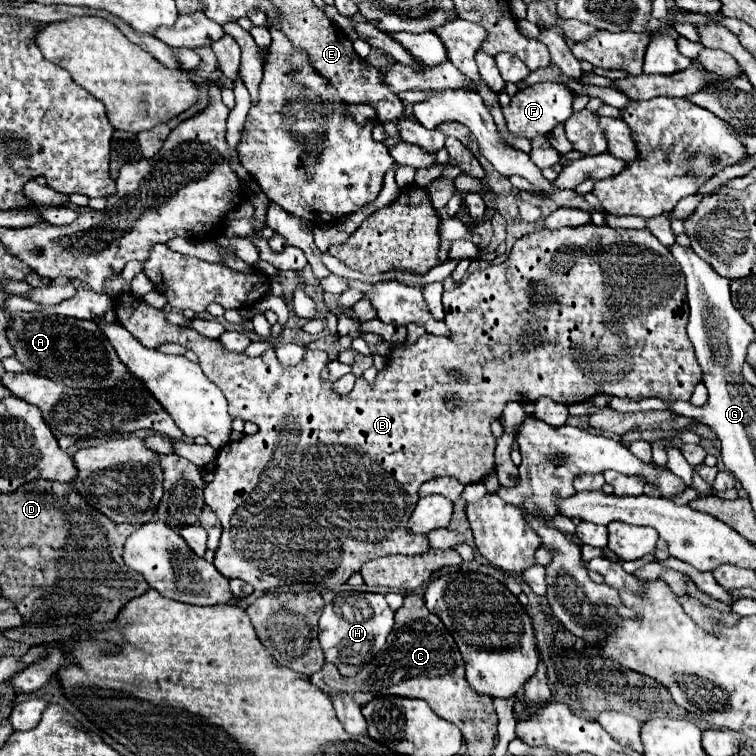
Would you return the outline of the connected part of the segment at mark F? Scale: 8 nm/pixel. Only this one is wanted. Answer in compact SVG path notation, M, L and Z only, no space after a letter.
M539 82L533 86L525 86L515 96L511 96L509 106L503 108L507 128L509 132L517 136L525 136L529 140L539 134L549 134L555 126L567 122L567 118L573 114L573 99L574 95L571 90L559 82Z

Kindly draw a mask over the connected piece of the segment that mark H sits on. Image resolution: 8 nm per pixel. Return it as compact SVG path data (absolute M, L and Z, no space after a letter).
M343 590L337 592L331 604L325 604L319 620L319 642L325 660L335 664L343 676L353 676L371 662L373 656L385 646L385 638L393 628L393 610L387 606L383 594Z

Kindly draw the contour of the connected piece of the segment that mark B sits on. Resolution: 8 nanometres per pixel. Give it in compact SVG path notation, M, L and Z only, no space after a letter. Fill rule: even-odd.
M587 224L581 228L563 228L563 230L537 230L531 234L521 236L507 260L503 264L487 266L481 270L475 270L469 280L459 284L451 292L443 292L443 306L445 306L445 324L451 330L449 338L441 336L431 336L423 334L413 346L401 344L393 348L393 356L387 358L387 368L379 372L375 388L371 388L365 380L357 380L353 390L347 396L333 396L329 392L331 382L321 382L321 370L327 368L327 354L323 350L307 350L305 360L293 368L285 368L277 362L275 350L267 350L257 358L249 358L245 354L235 354L235 352L225 352L225 348L219 344L219 340L211 340L205 336L199 336L199 332L191 328L181 328L175 324L169 324L165 320L165 312L157 310L149 304L145 304L141 298L133 294L119 294L113 300L113 312L117 320L147 348L157 348L159 344L165 342L175 342L185 346L187 350L193 350L199 356L199 366L205 372L205 376L225 394L229 402L229 412L231 418L241 418L255 422L259 426L257 434L245 436L237 442L229 442L223 448L219 448L217 458L215 458L215 478L211 484L205 488L205 502L211 506L211 510L219 516L223 524L223 534L221 542L215 550L215 560L213 566L225 576L225 578L241 578L249 582L255 590L263 592L267 588L275 586L285 586L285 584L305 584L309 582L311 586L321 586L335 590L343 586L351 574L359 572L363 564L369 560L389 556L389 554L423 554L429 550L427 546L427 536L415 536L407 532L407 520L411 512L415 510L415 504L419 500L419 486L431 478L437 476L455 476L461 484L475 484L487 478L495 470L495 436L491 432L491 420L499 418L505 404L511 400L517 402L535 402L543 396L559 402L559 404L577 404L585 402L597 394L609 394L609 396L619 396L619 398L629 398L629 400L643 400L643 398L659 398L665 402L673 400L689 400L695 386L701 382L701 368L695 360L695 352L691 348L689 336L685 332L687 326L687 298L685 298L685 280L683 272L677 264L677 260L671 256L671 252L645 228L639 230L625 230L625 228L611 228L611 226L595 226ZM449 370L459 370L461 380L451 376ZM449 396L461 396L465 402L463 408L449 408L447 398Z

